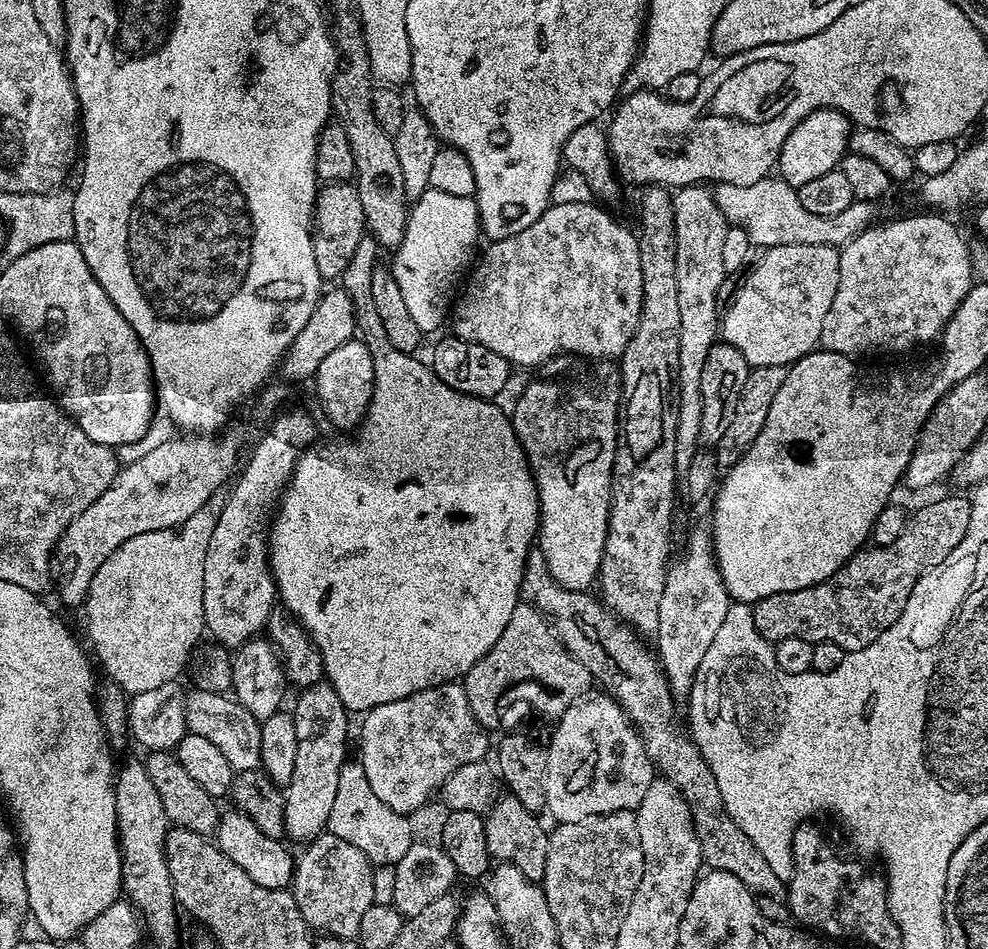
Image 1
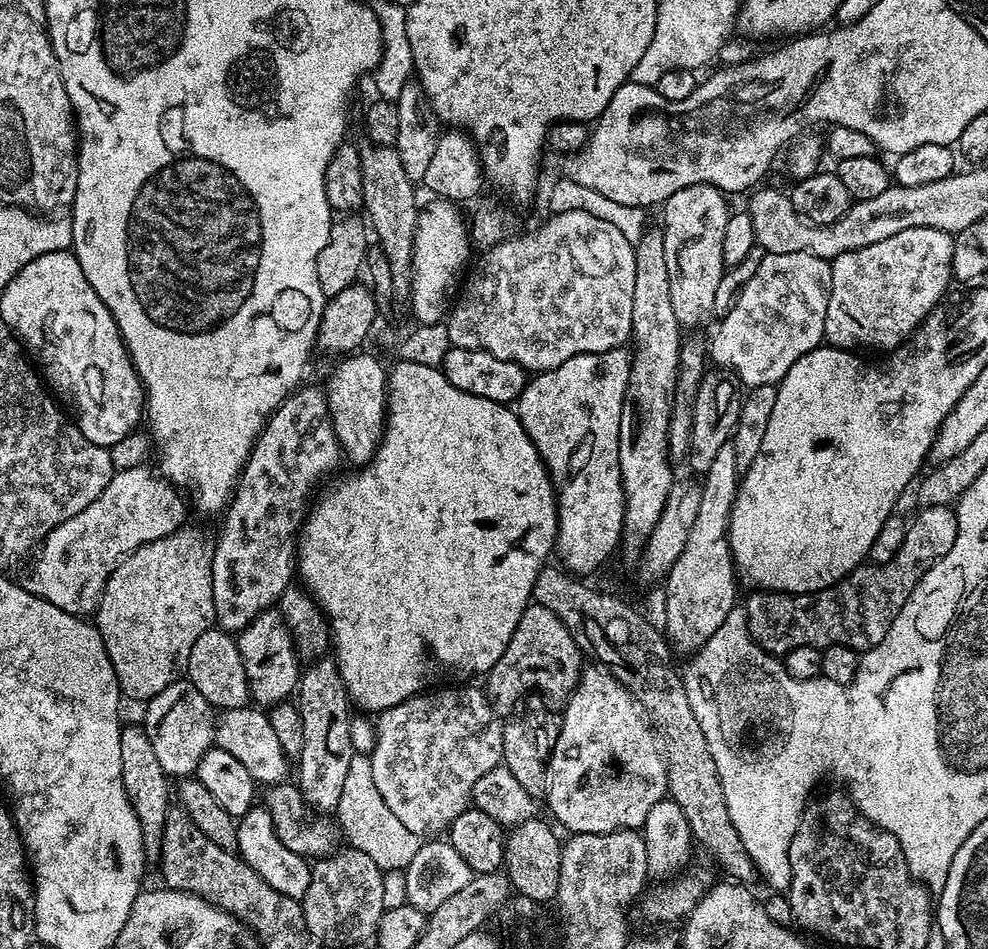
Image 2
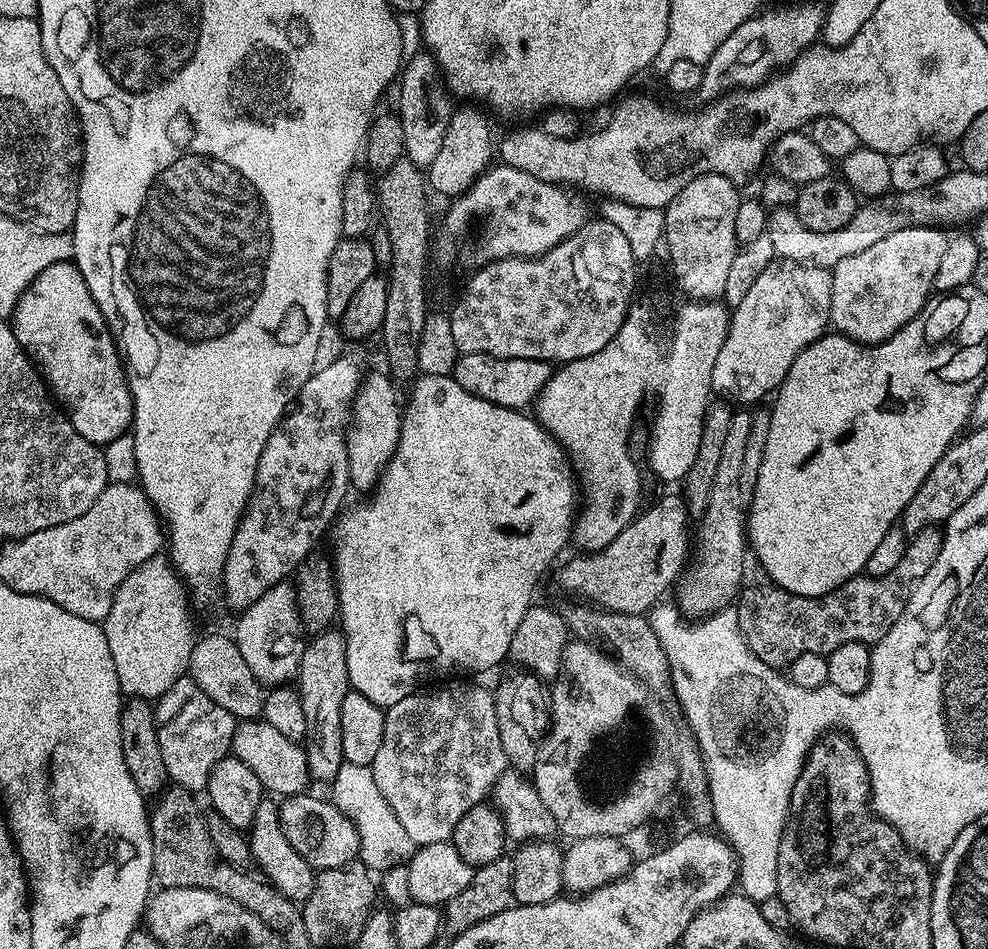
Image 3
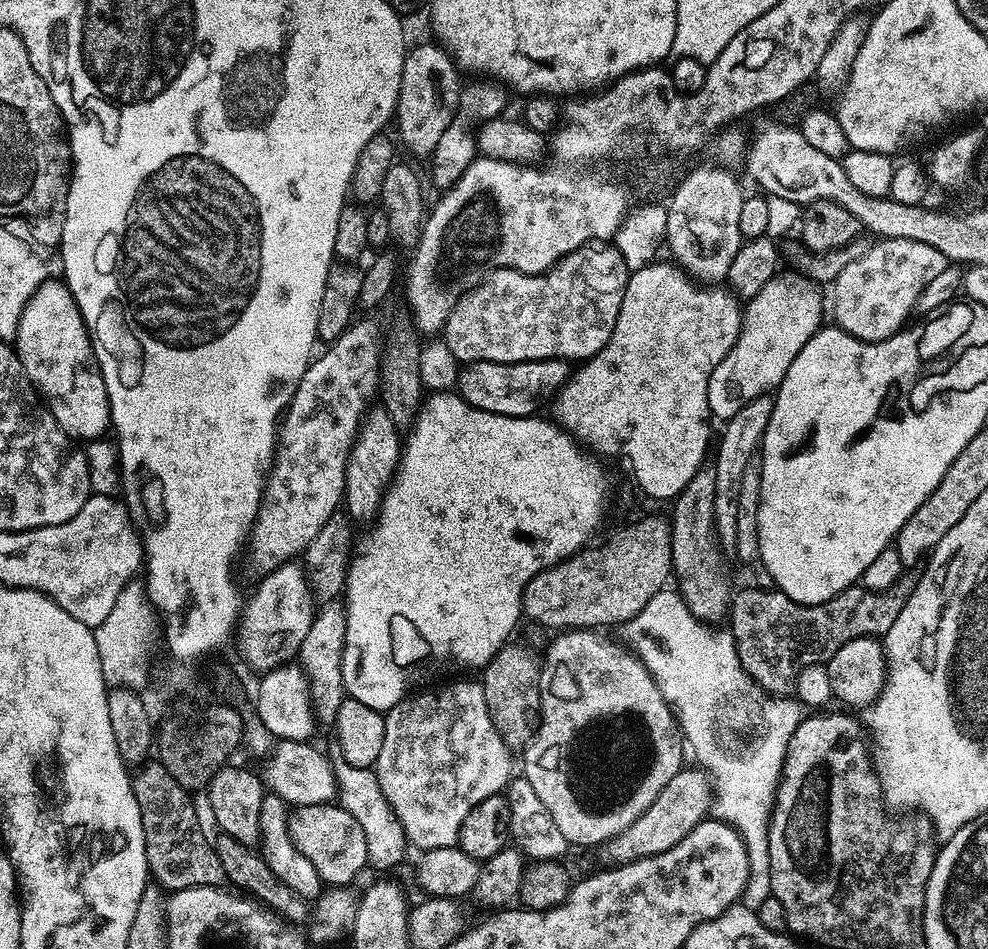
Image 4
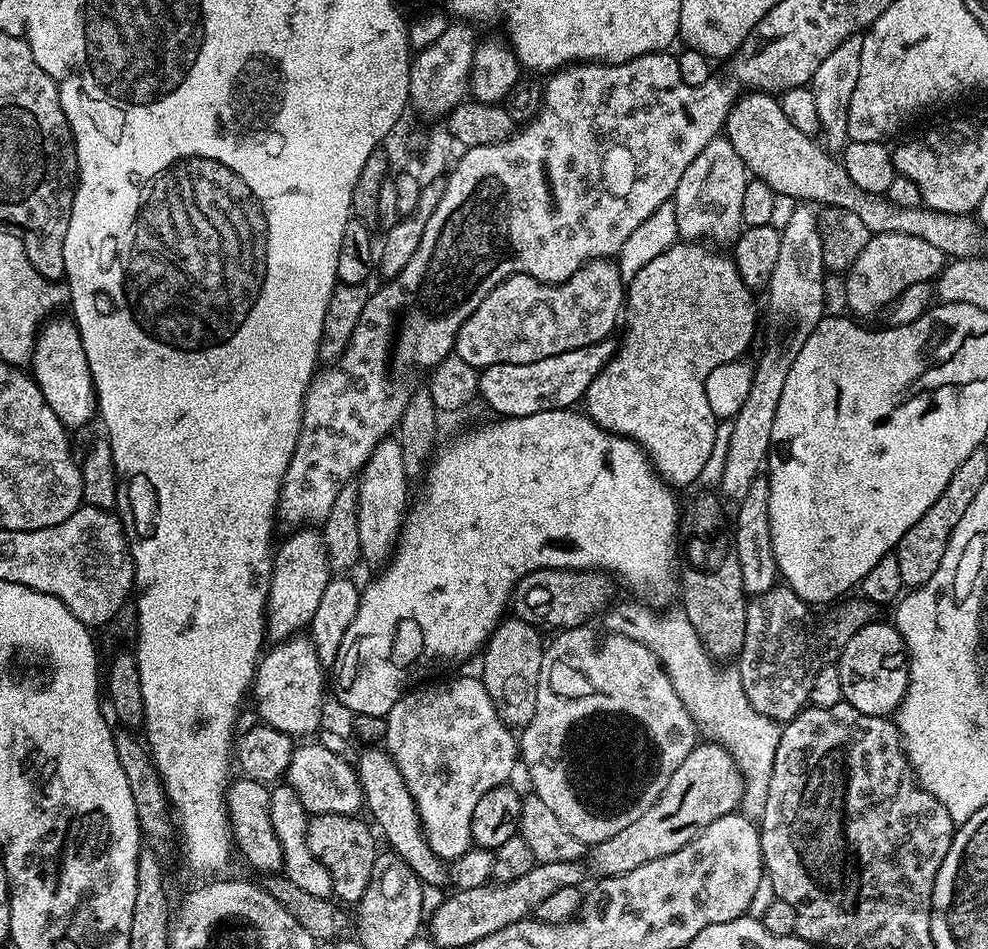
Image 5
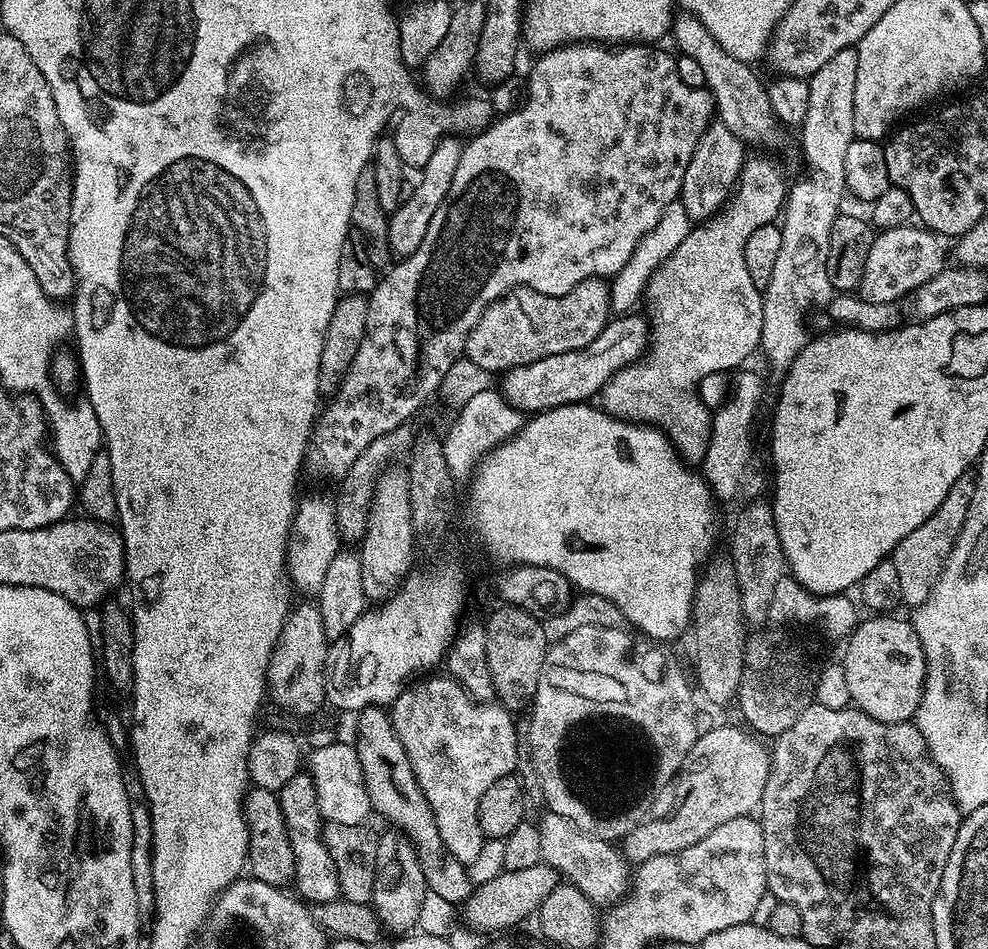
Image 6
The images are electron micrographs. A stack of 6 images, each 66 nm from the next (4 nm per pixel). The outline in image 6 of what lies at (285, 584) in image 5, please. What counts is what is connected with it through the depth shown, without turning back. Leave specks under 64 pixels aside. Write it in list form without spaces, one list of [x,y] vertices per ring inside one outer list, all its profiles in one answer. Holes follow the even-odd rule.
[[[312,492],[306,498],[301,497],[287,538],[285,569],[291,585],[304,594],[319,595],[323,579],[326,578],[327,567],[341,548],[335,501],[331,497],[321,496],[318,492]]]

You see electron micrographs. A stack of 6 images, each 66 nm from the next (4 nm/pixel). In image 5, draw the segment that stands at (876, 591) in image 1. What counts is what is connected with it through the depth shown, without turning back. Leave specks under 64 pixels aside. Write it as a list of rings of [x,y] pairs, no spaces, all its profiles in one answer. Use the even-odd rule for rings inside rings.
[[[787,586],[771,588],[769,592],[749,599],[746,637],[736,657],[736,668],[754,710],[766,714],[777,723],[785,724],[807,707],[818,670],[827,664],[835,664],[846,642],[850,642],[850,638],[854,638],[862,626],[877,619],[877,605],[863,598],[847,600],[821,611],[824,613],[819,616],[816,613],[819,611],[805,604]],[[766,667],[768,672],[764,672]]]

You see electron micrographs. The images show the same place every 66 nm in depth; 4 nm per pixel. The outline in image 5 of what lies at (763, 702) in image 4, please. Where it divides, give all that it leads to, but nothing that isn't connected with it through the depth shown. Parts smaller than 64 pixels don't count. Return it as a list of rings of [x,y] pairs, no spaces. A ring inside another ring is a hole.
[[[645,603],[616,604],[603,613],[603,631],[626,630],[633,640],[641,641],[664,665],[674,690],[686,706],[697,729],[704,732],[709,741],[727,749],[744,777],[742,808],[747,815],[756,818],[763,813],[766,794],[770,786],[770,774],[774,770],[774,758],[780,741],[781,725],[766,714],[759,713],[750,704],[743,690],[740,674],[735,667],[718,666],[702,646],[694,626],[683,610],[668,612],[659,616],[646,608]],[[616,604],[616,605],[615,605]],[[730,667],[730,668],[728,668]]]

